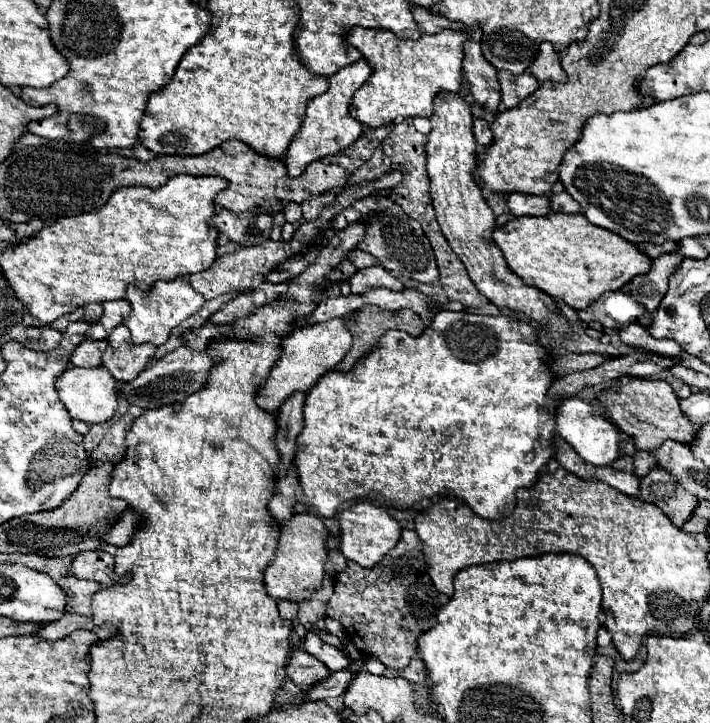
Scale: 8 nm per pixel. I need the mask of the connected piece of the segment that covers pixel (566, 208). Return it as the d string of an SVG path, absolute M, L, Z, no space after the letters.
M566 191L556 193L550 197L552 203L552 211L562 211L562 213L580 213L580 205L570 199L570 195L566 195Z

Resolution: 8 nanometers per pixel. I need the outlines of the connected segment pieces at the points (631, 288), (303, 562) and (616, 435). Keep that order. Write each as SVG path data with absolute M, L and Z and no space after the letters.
M668 253L668 255L658 257L652 263L648 273L638 275L628 283L628 293L638 303L642 303L650 313L654 313L658 309L662 297L668 291L668 277L678 267L678 261L682 261L682 257L678 253Z
M304 511L292 513L288 521L278 521L278 549L274 561L264 569L264 587L276 601L306 601L314 591L320 589L324 579L324 563L328 559L326 539L328 531L320 517Z
M570 397L564 399L562 405L556 411L556 431L558 435L570 443L574 447L574 451L578 451L578 455L582 455L582 459L586 459L592 465L610 465L612 461L616 461L620 457L620 431L618 427L606 419L600 409L592 407L590 403L578 399L578 397Z

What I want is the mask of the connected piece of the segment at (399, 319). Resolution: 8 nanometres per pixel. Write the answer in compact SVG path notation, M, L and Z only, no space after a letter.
M370 305L354 311L354 315L350 313L346 327L352 333L354 341L352 341L352 347L346 353L346 357L336 367L342 373L350 371L360 357L368 355L372 351L372 347L376 347L380 335L384 335L386 331L400 329L400 331L410 333L412 337L418 337L424 331L422 319L418 315L414 315L412 311L392 313L392 311L382 311L382 309L370 307Z

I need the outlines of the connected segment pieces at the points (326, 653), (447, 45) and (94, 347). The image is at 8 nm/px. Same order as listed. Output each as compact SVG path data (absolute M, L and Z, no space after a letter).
M312 631L306 633L306 639L304 639L304 651L308 651L310 655L318 657L330 671L342 671L342 669L348 669L350 667L350 657L346 653L342 653L340 649L320 641L320 637L316 637Z
M352 29L348 43L364 55L364 59L374 67L374 73L354 93L350 115L368 127L388 125L396 119L406 117L430 117L434 113L432 101L438 93L458 93L462 87L462 45L466 39L468 33L450 29L442 29L438 35L424 33L418 41L398 39L388 29Z
M82 341L72 357L70 357L70 363L76 365L76 367L98 367L102 363L102 353L106 349L106 341Z

